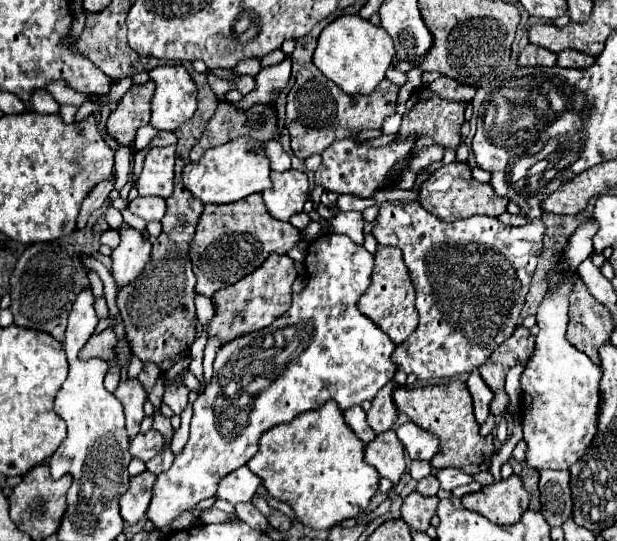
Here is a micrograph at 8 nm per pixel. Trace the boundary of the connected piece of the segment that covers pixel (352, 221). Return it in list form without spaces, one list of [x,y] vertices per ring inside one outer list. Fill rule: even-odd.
[[[349,211],[329,219],[329,227],[325,229],[325,233],[343,233],[349,235],[355,243],[363,243],[363,227],[365,227],[363,215],[357,211]]]

